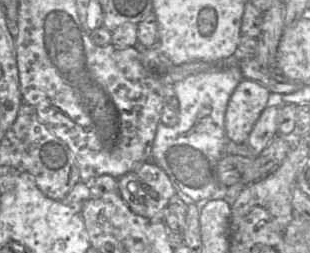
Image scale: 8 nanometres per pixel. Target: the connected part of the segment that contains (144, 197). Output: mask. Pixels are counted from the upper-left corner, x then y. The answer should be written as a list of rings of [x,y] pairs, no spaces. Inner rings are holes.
[[[146,161],[118,178],[120,196],[135,213],[150,220],[163,221],[164,209],[169,199],[176,194],[175,188],[167,174],[154,162]]]

